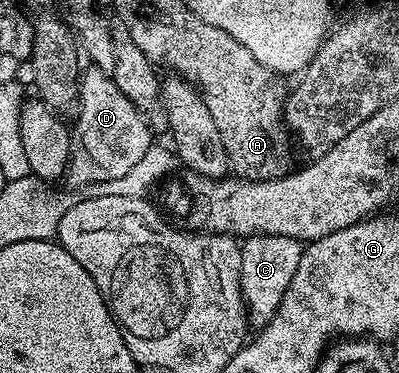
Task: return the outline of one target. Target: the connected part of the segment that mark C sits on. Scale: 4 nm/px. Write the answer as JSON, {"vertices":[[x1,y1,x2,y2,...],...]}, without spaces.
{"vertices":[[261,233,246,236,241,246,241,293,245,296,247,321,250,326,265,326,279,307,287,287,295,279,295,267,299,267,302,242,281,234]]}

